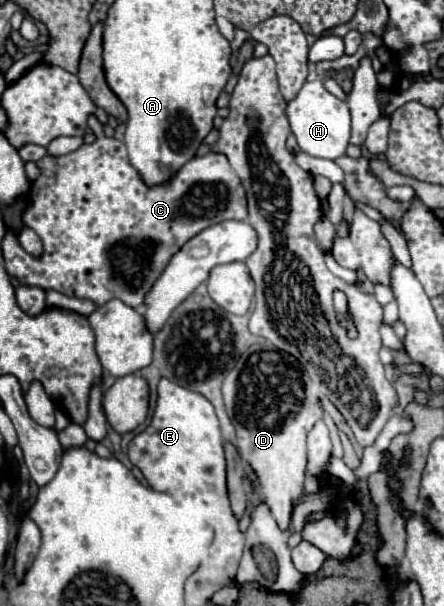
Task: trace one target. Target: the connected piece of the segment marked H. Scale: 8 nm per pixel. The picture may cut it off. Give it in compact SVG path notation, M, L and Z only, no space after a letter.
M320 79L306 81L298 95L288 101L286 105L286 117L290 123L290 131L298 141L298 147L312 155L322 159L336 159L346 153L348 139L350 139L350 111L346 101L340 101L332 93L326 91L324 83Z

